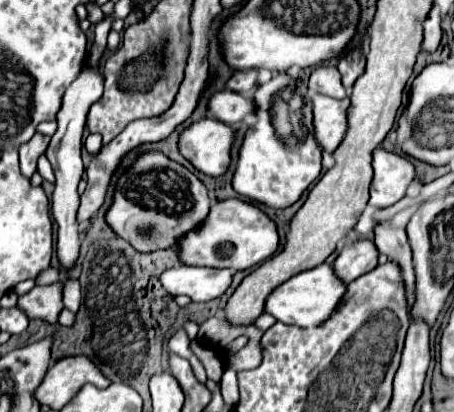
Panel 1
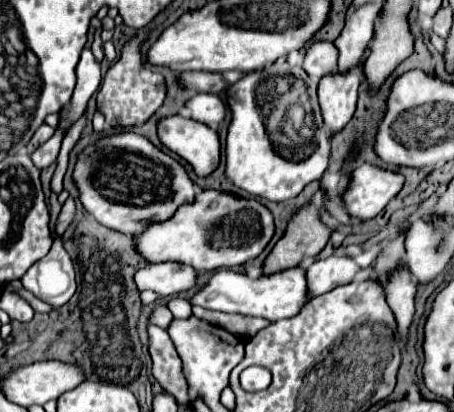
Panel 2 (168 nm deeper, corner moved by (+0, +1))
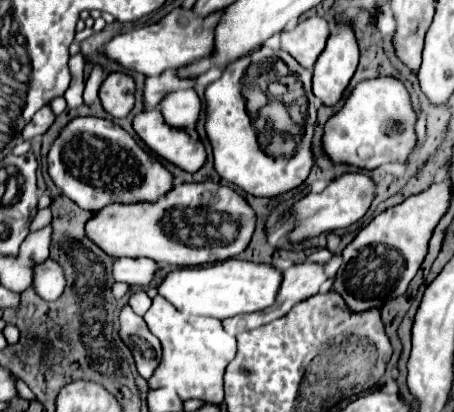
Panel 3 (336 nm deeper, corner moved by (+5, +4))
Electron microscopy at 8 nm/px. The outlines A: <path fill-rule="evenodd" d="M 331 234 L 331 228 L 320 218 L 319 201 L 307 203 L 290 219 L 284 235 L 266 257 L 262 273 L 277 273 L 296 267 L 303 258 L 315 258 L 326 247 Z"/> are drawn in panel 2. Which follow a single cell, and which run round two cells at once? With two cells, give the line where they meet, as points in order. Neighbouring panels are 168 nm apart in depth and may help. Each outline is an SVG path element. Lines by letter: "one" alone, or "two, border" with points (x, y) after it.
A: one

